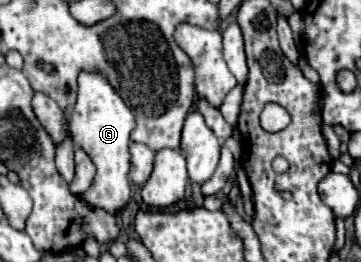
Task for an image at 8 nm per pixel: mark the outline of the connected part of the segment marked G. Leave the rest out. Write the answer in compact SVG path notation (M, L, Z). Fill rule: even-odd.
M80 72L78 76L78 102L70 114L70 132L74 142L92 158L96 176L92 186L82 194L90 204L118 214L130 200L130 132L136 122L130 108L98 72Z

